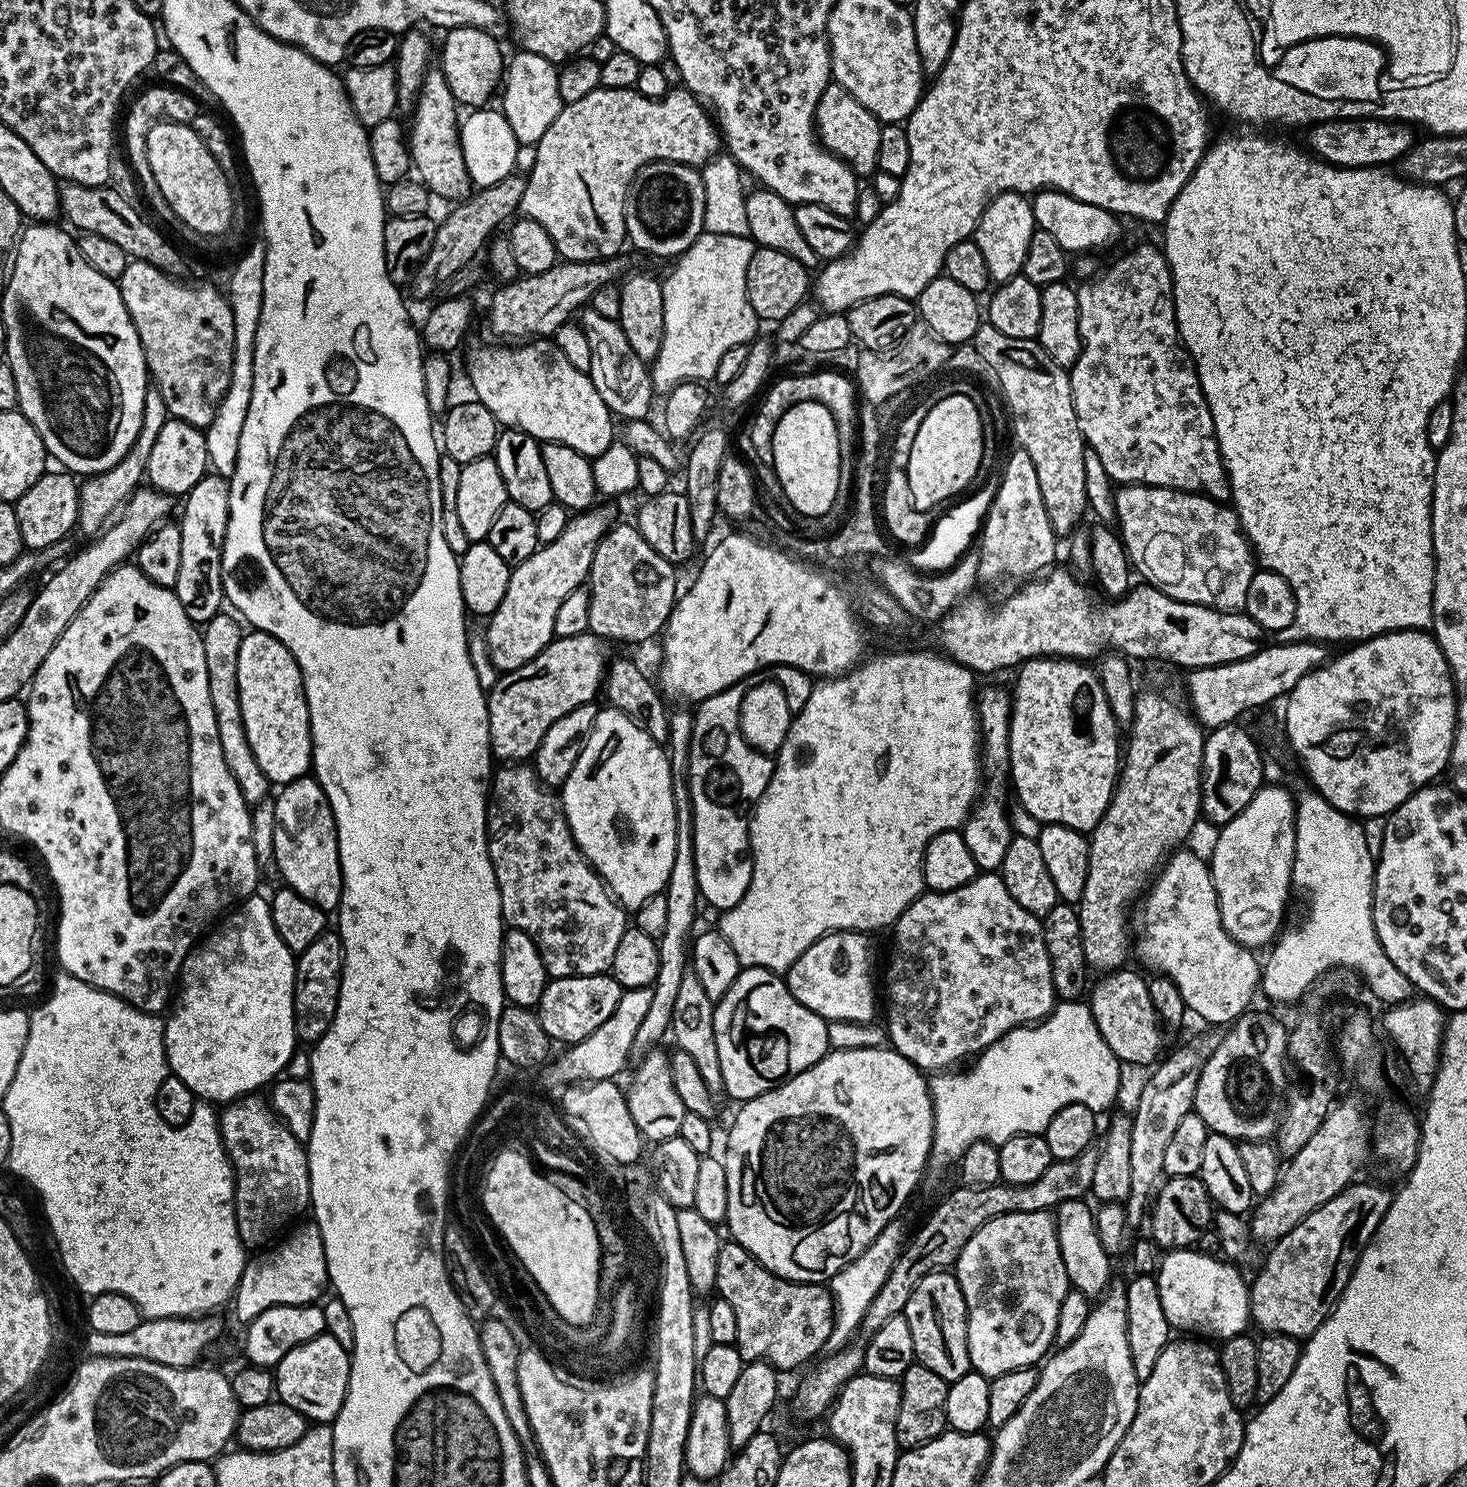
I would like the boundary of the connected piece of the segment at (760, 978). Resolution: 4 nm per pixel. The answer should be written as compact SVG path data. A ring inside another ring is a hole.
M745 968L738 974L738 978L734 978L723 998L715 1001L715 1005L714 1038L718 1046L718 1062L722 1066L724 1092L732 1095L736 1102L766 1094L791 1076L802 1074L817 1064L830 1051L828 1021L814 1014L814 1010L806 1010L806 1006L802 1006L798 998L790 994L787 979L783 975L765 968Z

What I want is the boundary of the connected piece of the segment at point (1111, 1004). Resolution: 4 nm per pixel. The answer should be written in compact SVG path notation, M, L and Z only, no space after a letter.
M1125 966L1115 972L1106 972L1100 980L1091 985L1090 1007L1094 1014L1094 1022L1110 1050L1125 1065L1148 1064L1152 1066L1161 1059L1160 1047L1164 1044L1164 1036L1160 1033L1162 1021L1156 1015L1154 1002L1150 1002L1148 980L1138 973L1131 972L1131 967Z

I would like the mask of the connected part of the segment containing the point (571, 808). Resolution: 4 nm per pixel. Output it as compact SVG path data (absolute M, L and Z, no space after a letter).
M611 706L601 707L597 711L594 726L586 738L582 754L578 754L578 762L574 762L574 770L570 770L570 778L566 778L566 782L562 785L562 807L574 842L580 847L580 853L588 859L590 867L604 879L605 886L616 897L616 903L621 908L635 914L638 906L642 906L642 902L646 902L646 898L654 898L654 894L663 892L665 886L668 885L670 869L674 866L674 850L676 849L674 846L676 815L674 814L674 794L672 793L672 761L669 753L658 742L654 742L654 738L650 738L650 734L646 734L646 730L642 730L642 726L638 726L630 718L626 718L624 712Z

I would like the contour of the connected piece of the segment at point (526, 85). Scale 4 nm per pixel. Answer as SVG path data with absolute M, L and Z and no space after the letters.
M517 51L517 56L507 61L506 79L502 84L504 105L502 111L510 130L514 130L517 144L534 144L550 130L550 122L558 118L562 101L559 94L559 76L557 65L550 63L533 52Z

